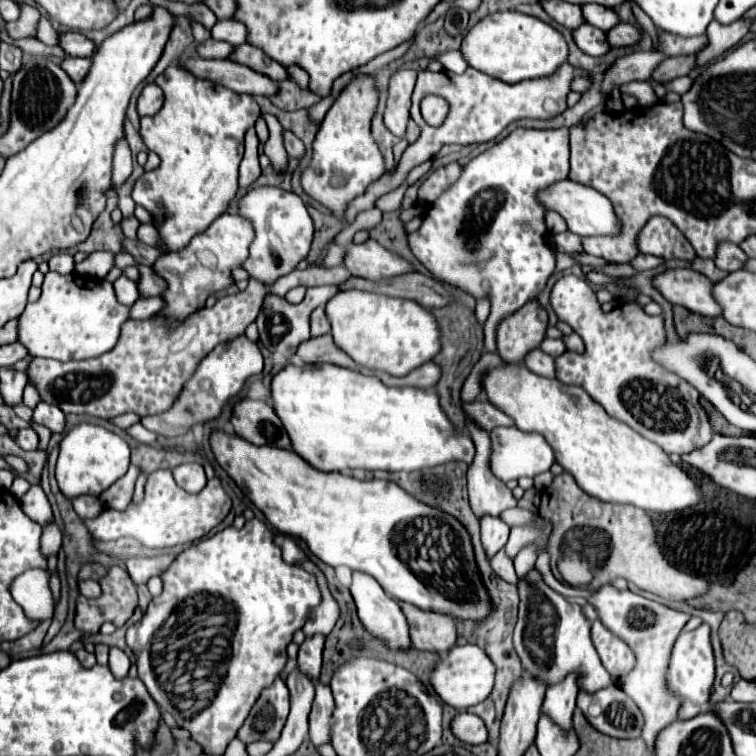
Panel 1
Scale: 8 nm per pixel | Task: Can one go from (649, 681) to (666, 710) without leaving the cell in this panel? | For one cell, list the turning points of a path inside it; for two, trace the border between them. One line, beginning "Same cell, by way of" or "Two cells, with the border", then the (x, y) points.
Same cell, by way of (657, 697)

